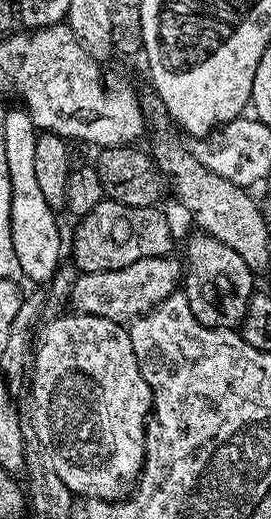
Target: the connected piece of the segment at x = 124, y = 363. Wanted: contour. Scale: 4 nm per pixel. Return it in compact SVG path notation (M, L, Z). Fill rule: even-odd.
M76 311L66 312L64 315L54 317L48 322L49 326L39 337L36 346L36 357L33 361L31 374L31 396L34 409L34 425L39 433L39 438L47 447L52 456L52 463L56 474L63 479L70 491L78 498L97 498L99 500L120 501L134 492L139 480L139 474L145 463L145 431L147 422L153 412L153 396L147 379L143 379L143 371L139 371L139 363L135 359L135 347L131 347L129 330L124 324L112 321L106 317L96 317L90 313L78 313Z

